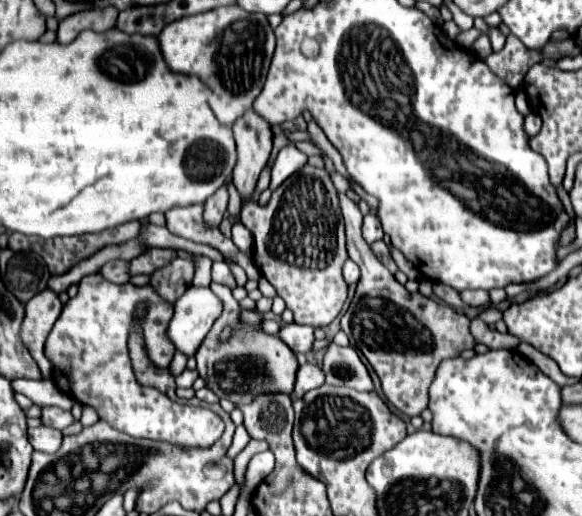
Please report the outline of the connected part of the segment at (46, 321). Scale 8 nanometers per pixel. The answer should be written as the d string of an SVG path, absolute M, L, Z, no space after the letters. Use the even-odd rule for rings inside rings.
M45 289L43 293L37 293L27 305L25 305L25 319L21 323L21 341L29 349L31 357L37 361L41 375L47 379L51 377L51 363L47 361L43 349L49 331L53 329L57 317L61 315L61 301L51 291Z

